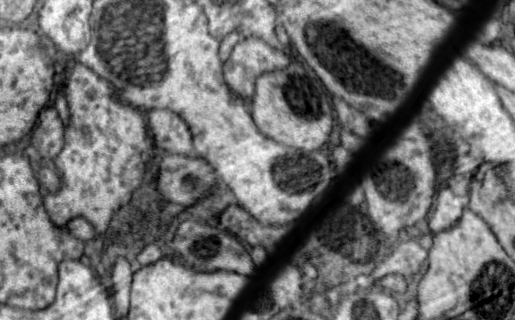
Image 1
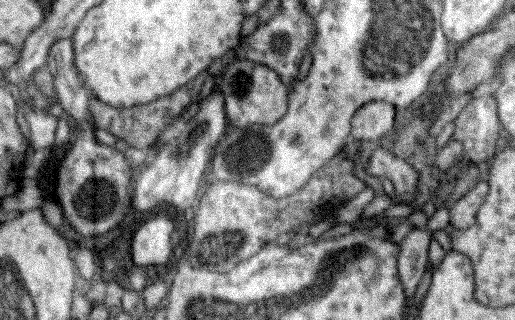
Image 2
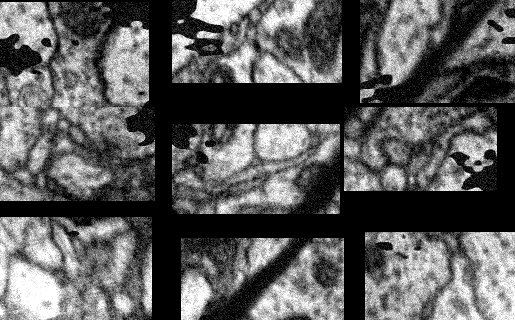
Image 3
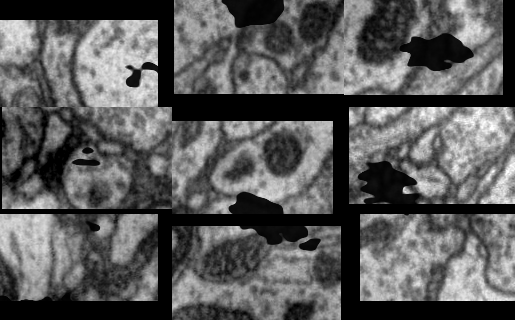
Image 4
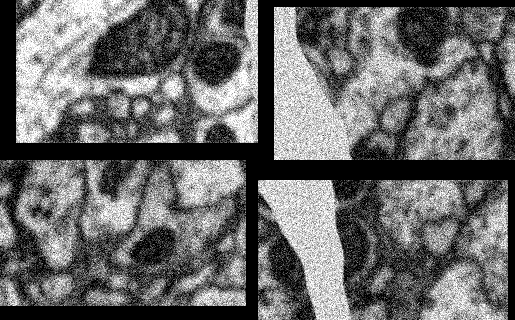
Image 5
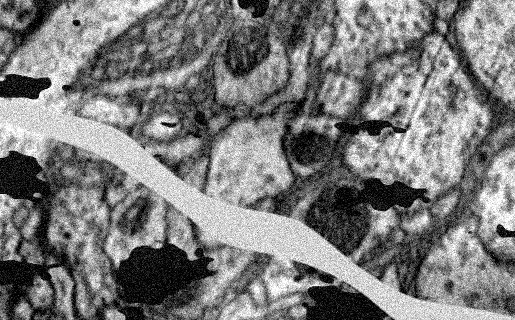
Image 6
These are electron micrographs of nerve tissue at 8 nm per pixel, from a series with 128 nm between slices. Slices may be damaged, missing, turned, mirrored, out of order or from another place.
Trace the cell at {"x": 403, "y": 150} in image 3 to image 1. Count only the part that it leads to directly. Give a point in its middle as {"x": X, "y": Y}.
{"x": 181, "y": 179}

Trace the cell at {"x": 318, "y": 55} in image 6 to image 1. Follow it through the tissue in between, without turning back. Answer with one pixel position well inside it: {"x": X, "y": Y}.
{"x": 249, "y": 58}

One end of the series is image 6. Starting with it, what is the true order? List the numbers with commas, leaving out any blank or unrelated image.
6, 5, 1, 2, 4, 3

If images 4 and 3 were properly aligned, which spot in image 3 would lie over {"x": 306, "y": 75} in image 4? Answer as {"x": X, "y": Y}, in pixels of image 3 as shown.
{"x": 331, "y": 132}

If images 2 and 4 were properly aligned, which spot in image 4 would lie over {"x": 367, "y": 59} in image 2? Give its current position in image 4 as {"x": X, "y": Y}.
{"x": 355, "y": 47}

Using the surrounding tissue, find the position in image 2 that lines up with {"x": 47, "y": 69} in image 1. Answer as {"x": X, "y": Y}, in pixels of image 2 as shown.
{"x": 476, "y": 62}

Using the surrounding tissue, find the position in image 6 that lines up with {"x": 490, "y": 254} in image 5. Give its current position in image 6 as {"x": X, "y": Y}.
{"x": 491, "y": 228}

